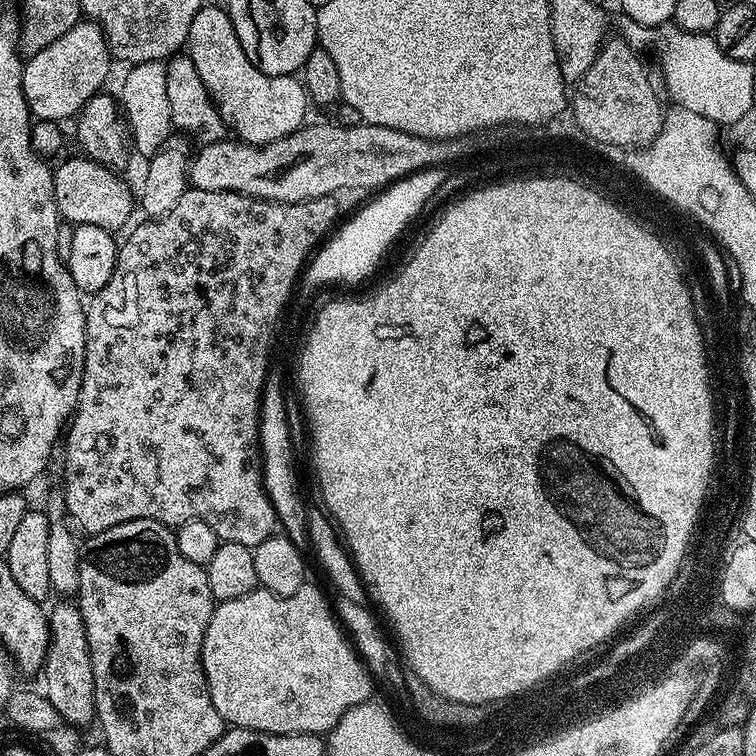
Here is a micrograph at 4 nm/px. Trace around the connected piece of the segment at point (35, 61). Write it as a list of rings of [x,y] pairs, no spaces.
[[[81,22],[75,24],[58,42],[50,42],[46,50],[24,60],[22,94],[26,96],[28,110],[36,120],[71,121],[90,97],[97,95],[108,80],[108,71],[114,65],[114,57],[108,51],[104,32],[99,24]]]

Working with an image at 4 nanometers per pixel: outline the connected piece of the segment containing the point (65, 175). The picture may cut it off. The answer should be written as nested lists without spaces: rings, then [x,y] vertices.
[[[75,154],[69,160],[61,159],[60,165],[55,165],[52,181],[54,182],[54,198],[56,199],[56,208],[61,217],[67,223],[75,226],[85,224],[86,226],[102,226],[113,234],[119,233],[119,228],[127,222],[134,212],[134,192],[128,189],[128,184],[120,176],[115,176],[113,169],[107,164],[99,164],[97,160],[89,160],[83,155]]]

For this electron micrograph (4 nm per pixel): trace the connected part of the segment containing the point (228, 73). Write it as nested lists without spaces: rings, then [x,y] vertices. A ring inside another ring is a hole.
[[[208,2],[198,10],[198,14],[194,14],[194,22],[190,22],[186,54],[194,62],[218,114],[235,139],[246,144],[269,144],[305,127],[304,115],[310,109],[310,101],[303,83],[295,75],[283,78],[267,76],[253,66],[250,58],[246,58],[246,50],[242,50],[242,42],[238,42],[238,34],[234,30],[234,22],[228,17],[227,7],[220,5],[219,8],[218,5]]]

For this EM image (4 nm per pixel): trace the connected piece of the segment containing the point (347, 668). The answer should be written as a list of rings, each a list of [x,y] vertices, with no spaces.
[[[305,582],[289,596],[276,596],[265,588],[242,598],[219,601],[213,607],[210,626],[202,640],[200,659],[210,690],[214,710],[222,714],[225,725],[297,736],[303,732],[327,734],[346,714],[348,708],[369,703],[373,677],[350,643],[333,605],[320,588]]]

